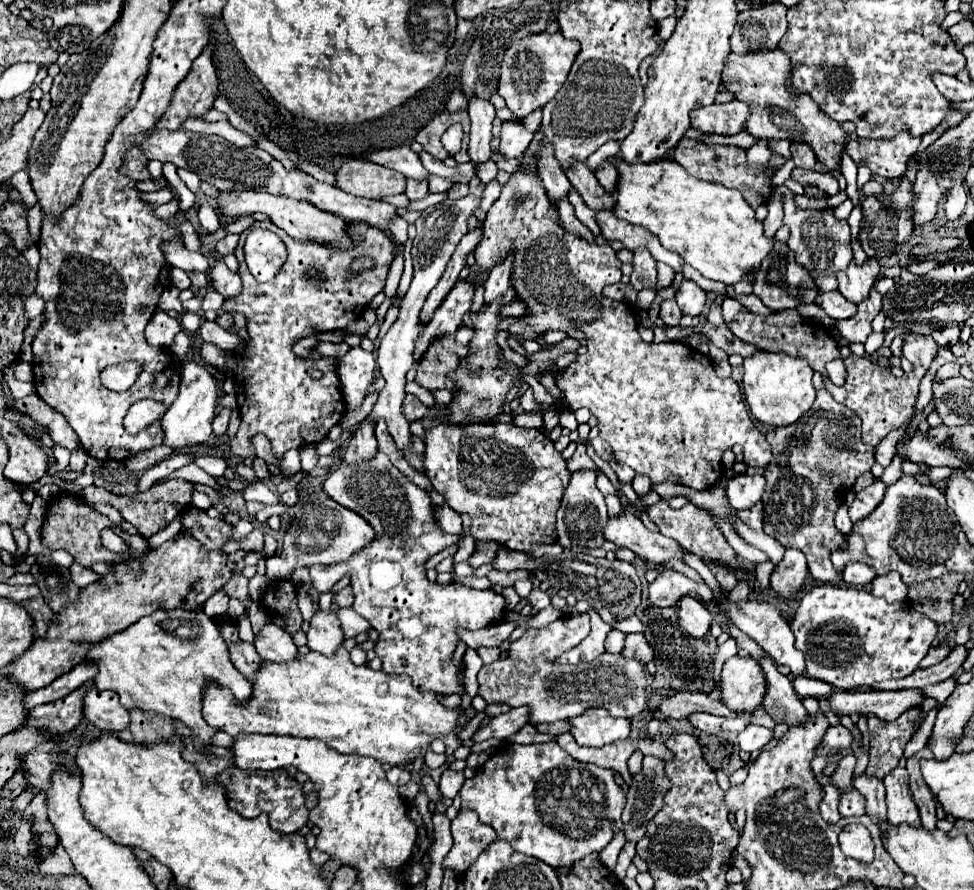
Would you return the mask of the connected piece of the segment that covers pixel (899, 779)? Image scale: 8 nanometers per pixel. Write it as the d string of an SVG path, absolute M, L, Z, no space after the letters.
M894 768L884 778L886 786L886 806L888 806L888 822L898 824L910 824L910 828L920 828L920 816L918 808L914 804L910 786L908 786L908 772L906 768Z

